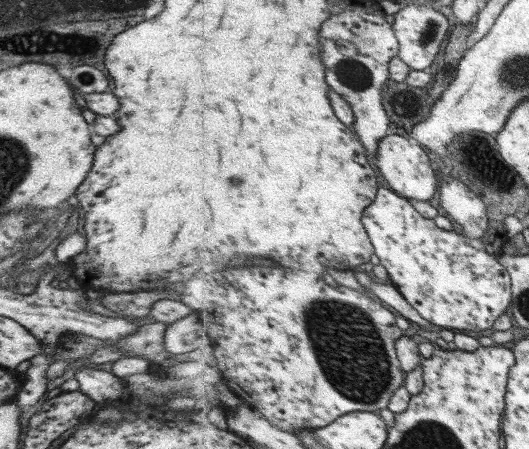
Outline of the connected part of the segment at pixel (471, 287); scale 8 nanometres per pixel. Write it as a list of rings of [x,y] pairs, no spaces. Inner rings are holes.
[[[379,188],[375,201],[366,209],[364,224],[375,248],[375,255],[386,268],[389,281],[404,298],[419,311],[421,317],[451,331],[487,331],[496,325],[503,314],[509,313],[513,301],[513,284],[507,269],[495,256],[487,253],[481,237],[473,241],[469,235],[445,231],[433,219],[426,219],[410,202],[391,188]],[[423,243],[475,243],[475,245],[423,245]]]

